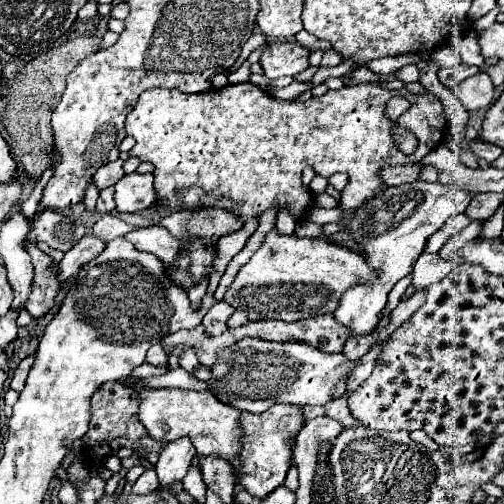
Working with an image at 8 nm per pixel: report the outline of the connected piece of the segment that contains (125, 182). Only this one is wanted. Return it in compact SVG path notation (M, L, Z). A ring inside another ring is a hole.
M126 174L116 182L116 210L142 212L154 204L154 176L152 174Z

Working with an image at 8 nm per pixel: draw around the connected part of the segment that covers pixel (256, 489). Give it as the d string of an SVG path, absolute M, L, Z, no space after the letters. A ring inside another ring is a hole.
M274 404L262 414L242 412L242 474L238 476L238 484L246 488L252 496L264 498L276 486L284 482L284 476L290 468L290 438L294 438L304 426L304 414L300 404Z

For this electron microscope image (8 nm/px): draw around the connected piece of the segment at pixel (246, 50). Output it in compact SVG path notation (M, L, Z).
M253 33L253 35L249 38L248 42L244 44L242 47L242 52L238 58L238 60L231 67L232 71L237 70L242 63L248 58L251 52L256 50L256 48L260 47L266 43L266 37L261 33Z

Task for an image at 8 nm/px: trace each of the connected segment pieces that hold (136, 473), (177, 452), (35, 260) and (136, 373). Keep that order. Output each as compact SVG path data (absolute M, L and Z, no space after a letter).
M137 465L129 469L126 475L126 484L124 485L123 493L130 493L134 482L137 478L144 472L145 468L143 466Z
M180 438L178 442L164 446L164 450L160 452L160 458L156 462L160 494L172 494L172 488L176 484L180 484L182 478L186 476L194 456L196 456L196 450L194 450L190 438Z
M24 242L26 252L32 256L32 264L34 264L34 286L32 286L32 294L28 298L26 310L38 318L44 316L52 304L54 298L60 292L58 282L54 282L54 274L56 274L56 262L50 260L50 256L46 256L36 244L32 242Z
M144 362L142 366L138 366L138 368L132 370L132 376L134 376L134 378L146 378L146 376L152 376L152 374L164 374L164 372L168 372L168 366L156 368L156 366L150 366L148 362Z

